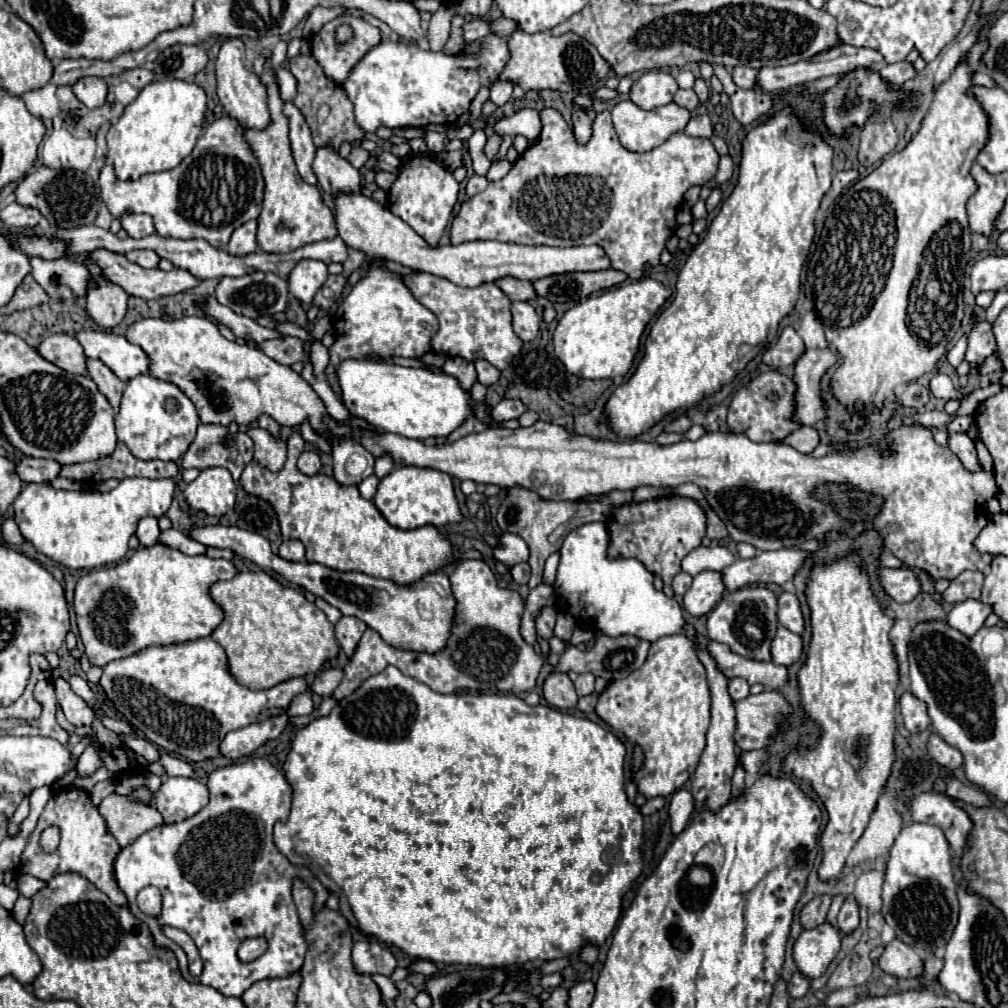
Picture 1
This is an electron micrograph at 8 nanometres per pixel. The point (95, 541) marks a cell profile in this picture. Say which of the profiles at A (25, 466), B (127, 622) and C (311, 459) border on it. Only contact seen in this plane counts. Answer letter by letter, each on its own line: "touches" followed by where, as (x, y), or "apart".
A: touches (37, 482)
B: touches (107, 564)
C: apart

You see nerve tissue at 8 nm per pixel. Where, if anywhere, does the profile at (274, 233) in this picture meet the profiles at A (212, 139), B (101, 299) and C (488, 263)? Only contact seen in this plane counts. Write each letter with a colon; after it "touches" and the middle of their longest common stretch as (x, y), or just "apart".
A: touches (259, 169)
B: apart
C: touches (336, 225)

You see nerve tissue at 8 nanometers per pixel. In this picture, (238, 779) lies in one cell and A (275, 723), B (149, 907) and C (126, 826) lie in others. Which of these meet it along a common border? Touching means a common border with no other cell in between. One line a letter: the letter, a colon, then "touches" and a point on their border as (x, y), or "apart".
A: touches (243, 758)
B: touches (161, 901)
C: touches (140, 835)

